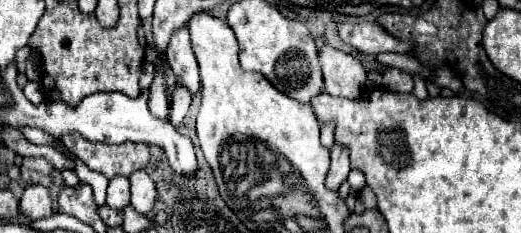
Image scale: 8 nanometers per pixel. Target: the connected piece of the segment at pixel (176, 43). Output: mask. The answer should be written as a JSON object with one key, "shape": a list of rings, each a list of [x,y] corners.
{"shape":[[[187,26],[173,32],[167,46],[167,60],[173,74],[195,94],[199,90],[199,66],[191,48],[191,38]]]}

